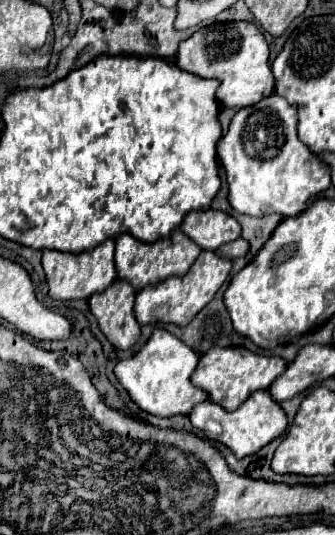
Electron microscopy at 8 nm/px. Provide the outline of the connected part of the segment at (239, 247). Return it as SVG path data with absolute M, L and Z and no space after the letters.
M238 238L238 240L234 240L234 242L228 242L228 244L224 244L224 246L220 246L218 250L216 250L216 254L220 256L220 258L230 258L230 260L234 260L234 258L240 258L240 256L246 256L248 254L248 242L244 240L244 238Z

